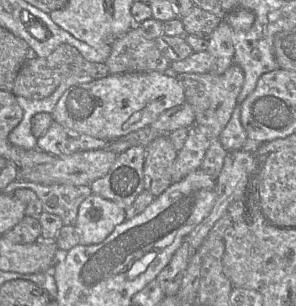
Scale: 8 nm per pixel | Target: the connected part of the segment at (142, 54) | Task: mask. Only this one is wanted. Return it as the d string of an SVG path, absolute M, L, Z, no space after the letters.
M134 25L123 36L111 43L111 53L105 62L109 74L144 73L150 71L168 73L171 63L172 61L160 51L155 39L150 38L138 25Z

